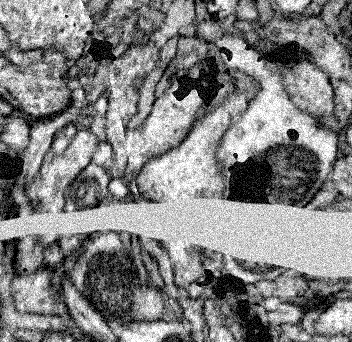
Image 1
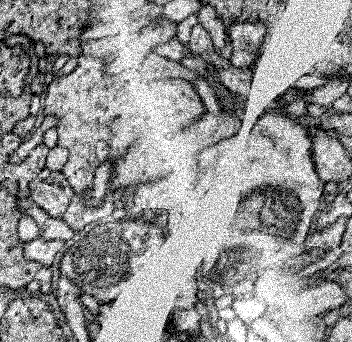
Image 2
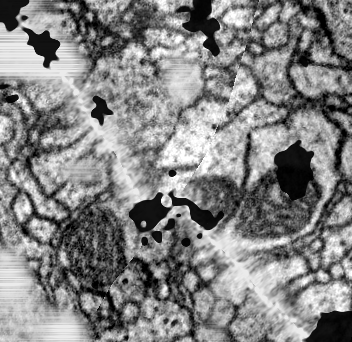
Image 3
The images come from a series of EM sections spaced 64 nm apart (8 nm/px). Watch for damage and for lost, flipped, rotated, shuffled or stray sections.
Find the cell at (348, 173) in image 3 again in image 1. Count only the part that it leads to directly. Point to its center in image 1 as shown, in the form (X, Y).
(310, 88)

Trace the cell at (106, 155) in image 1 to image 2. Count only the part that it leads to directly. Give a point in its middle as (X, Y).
(57, 158)

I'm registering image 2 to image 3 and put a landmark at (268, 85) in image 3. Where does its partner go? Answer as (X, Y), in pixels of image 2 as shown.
(216, 97)

